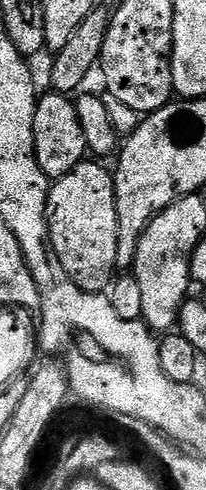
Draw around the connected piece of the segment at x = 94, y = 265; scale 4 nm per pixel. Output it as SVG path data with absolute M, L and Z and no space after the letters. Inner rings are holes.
M85 159L65 177L55 178L48 190L48 239L66 267L66 275L87 293L104 293L118 270L118 207L116 182L96 159Z

